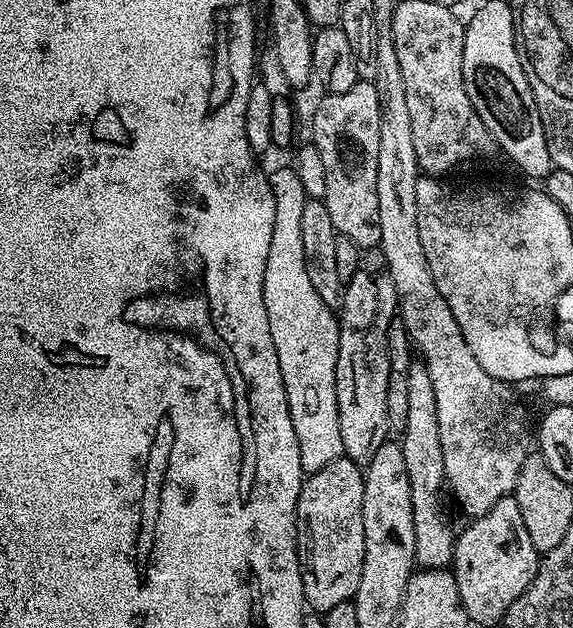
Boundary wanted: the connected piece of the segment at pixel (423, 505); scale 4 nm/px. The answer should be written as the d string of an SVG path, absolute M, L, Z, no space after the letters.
M420 358L414 359L409 366L407 378L407 422L400 433L399 443L403 450L403 462L407 462L407 478L411 481L411 506L415 518L415 564L418 569L448 569L453 562L453 541L455 528L449 525L449 516L441 505L441 491L446 491L445 467L443 466L443 445L439 443L439 413L435 407L435 389L431 374Z

